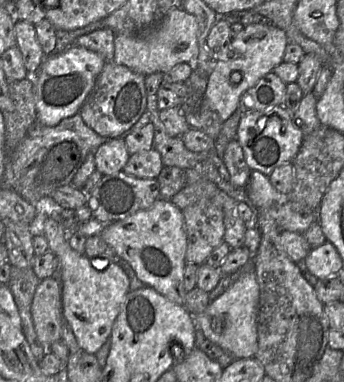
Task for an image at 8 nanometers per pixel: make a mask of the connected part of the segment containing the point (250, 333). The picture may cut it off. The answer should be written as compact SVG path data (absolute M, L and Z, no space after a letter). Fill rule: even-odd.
M255 268L243 272L240 277L207 308L193 317L195 329L202 330L207 339L229 351L236 359L255 356L258 349L257 316L260 290Z

